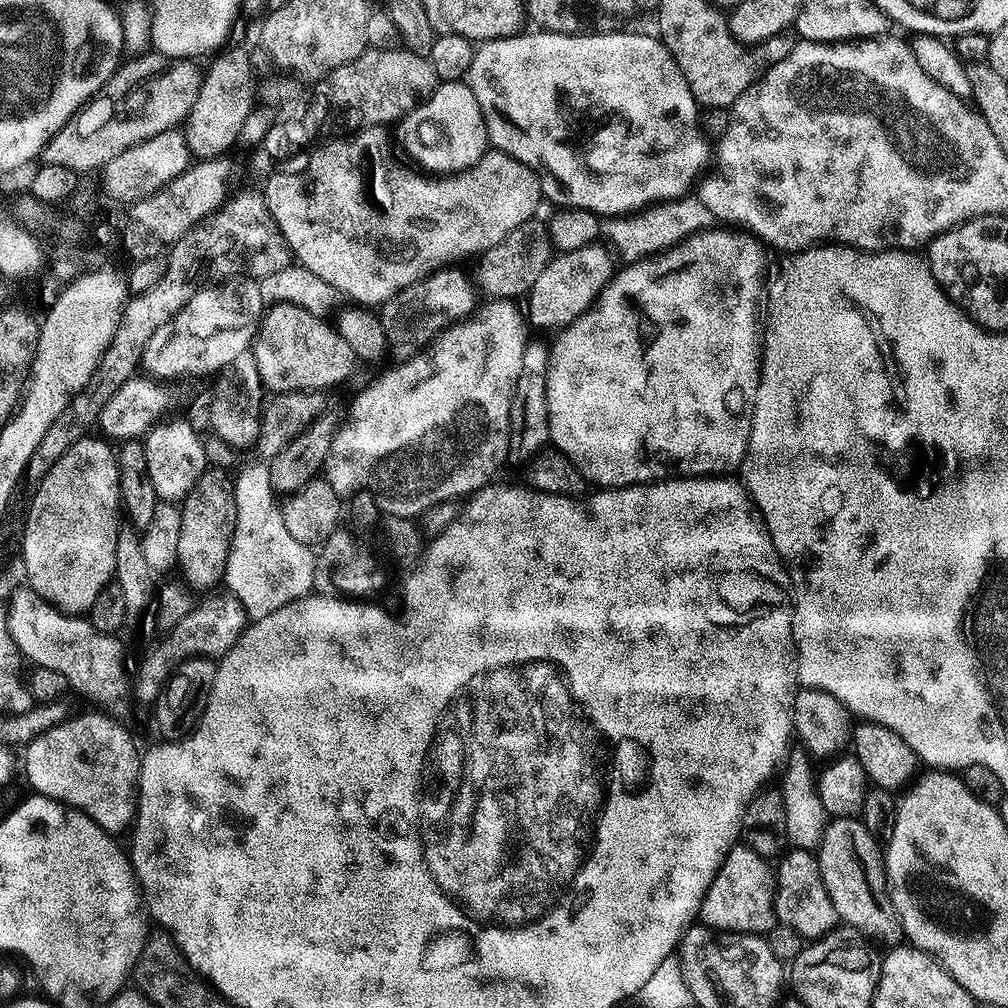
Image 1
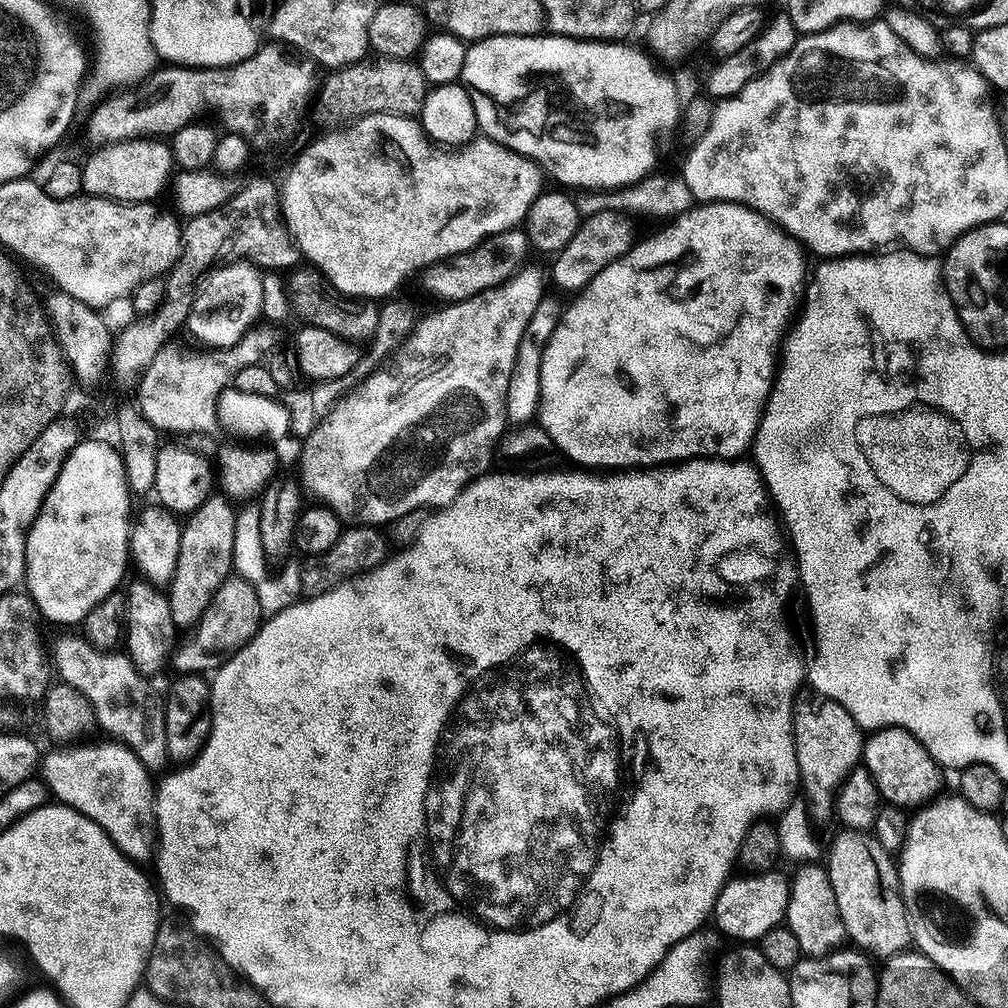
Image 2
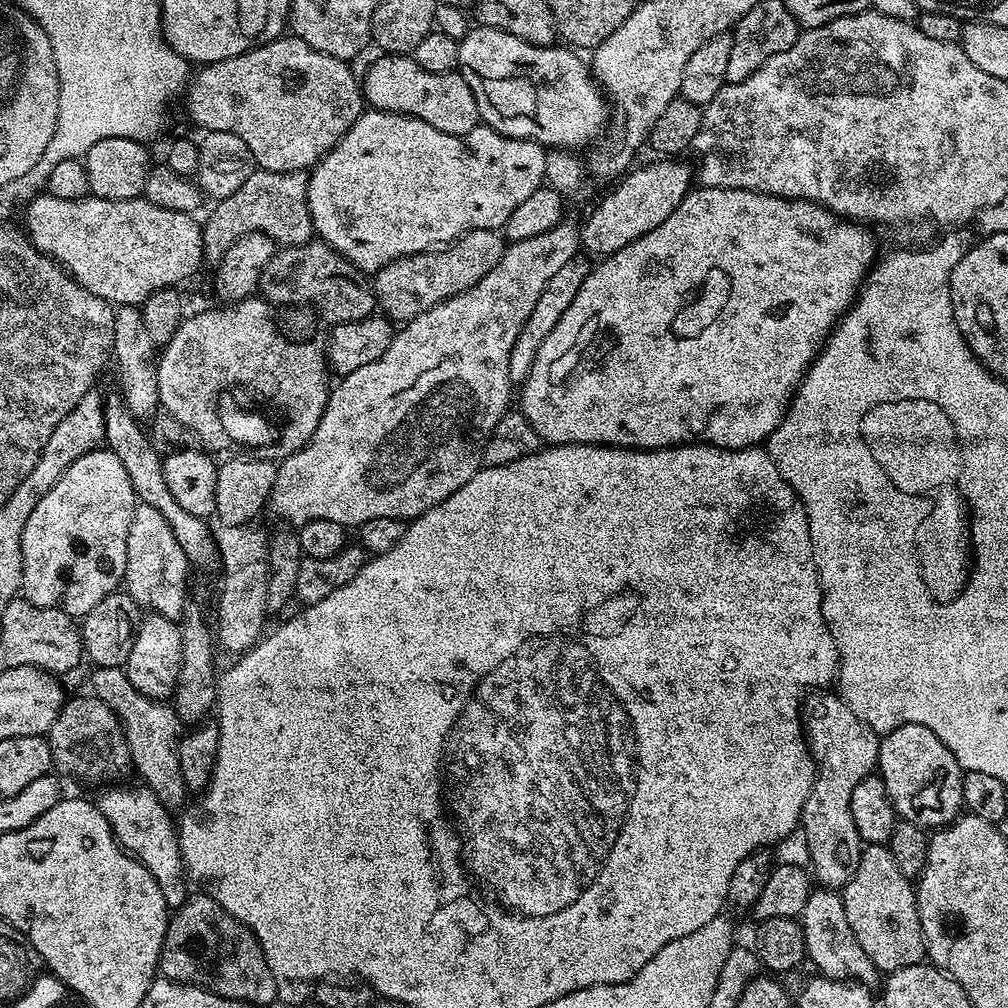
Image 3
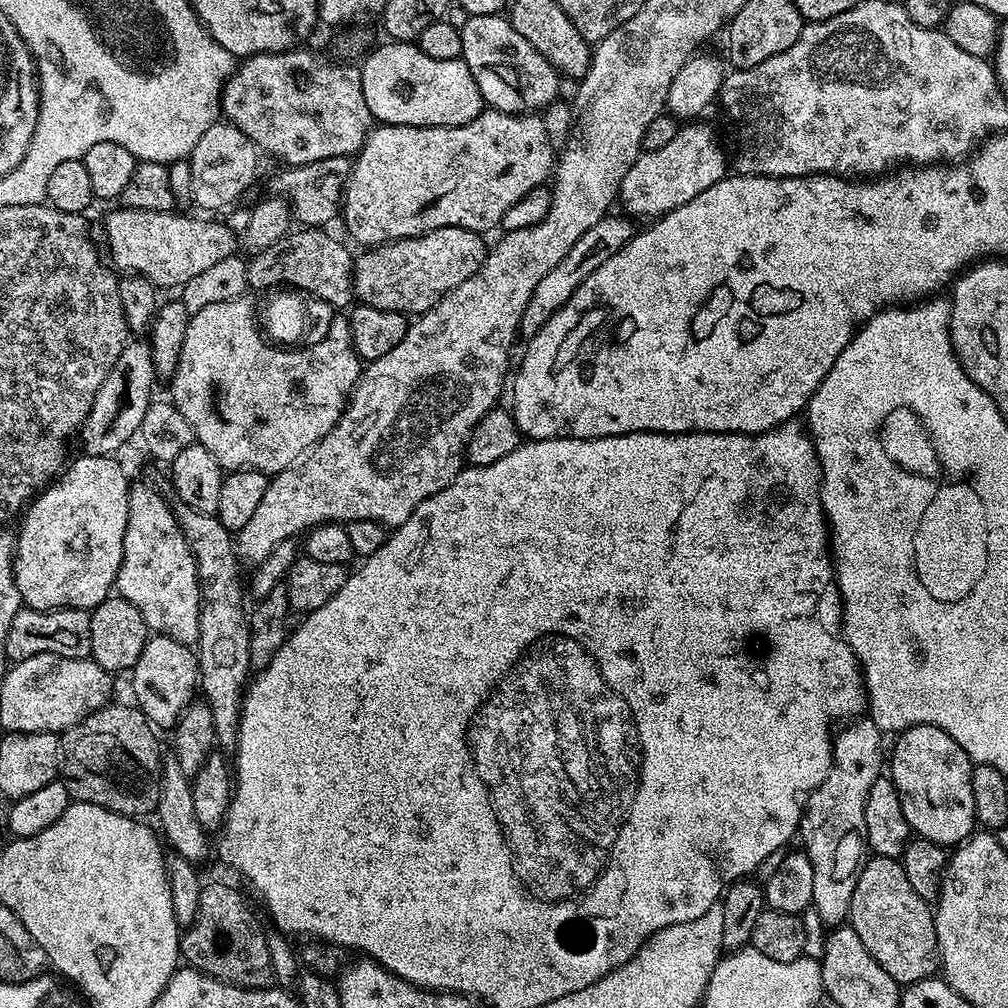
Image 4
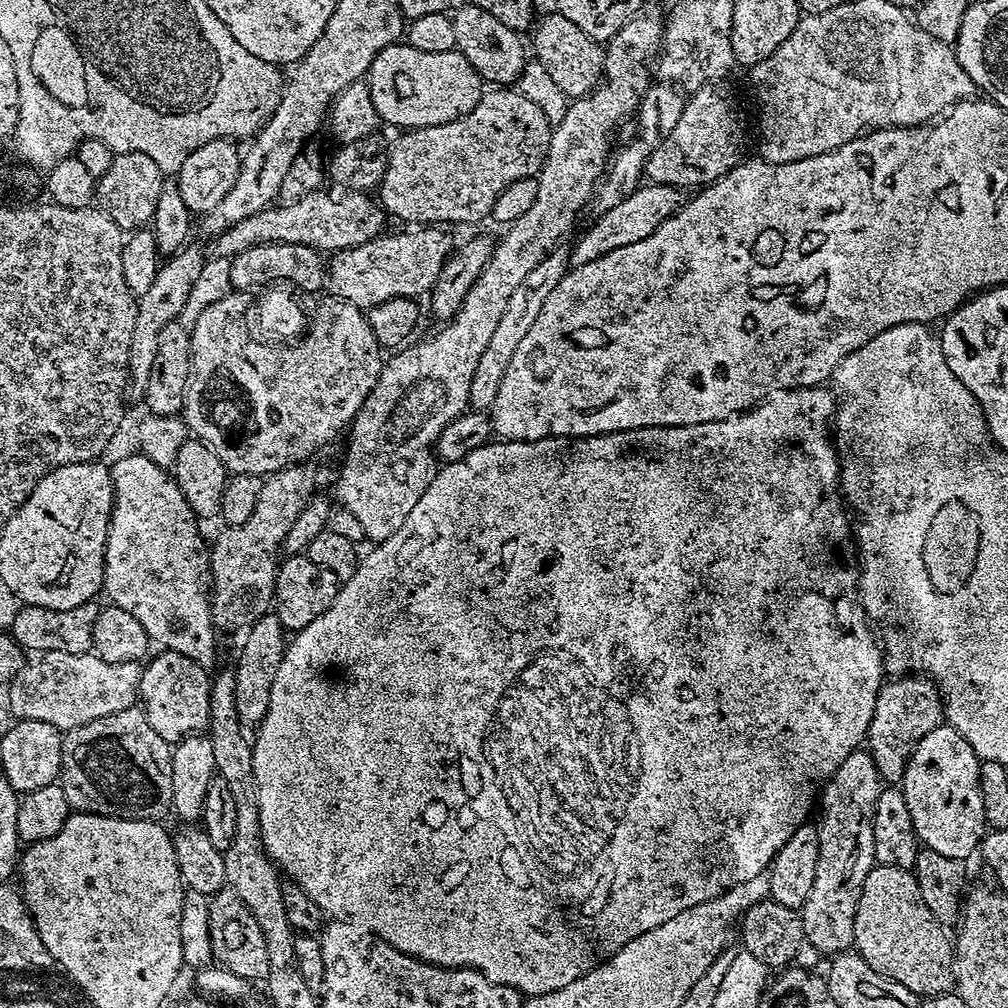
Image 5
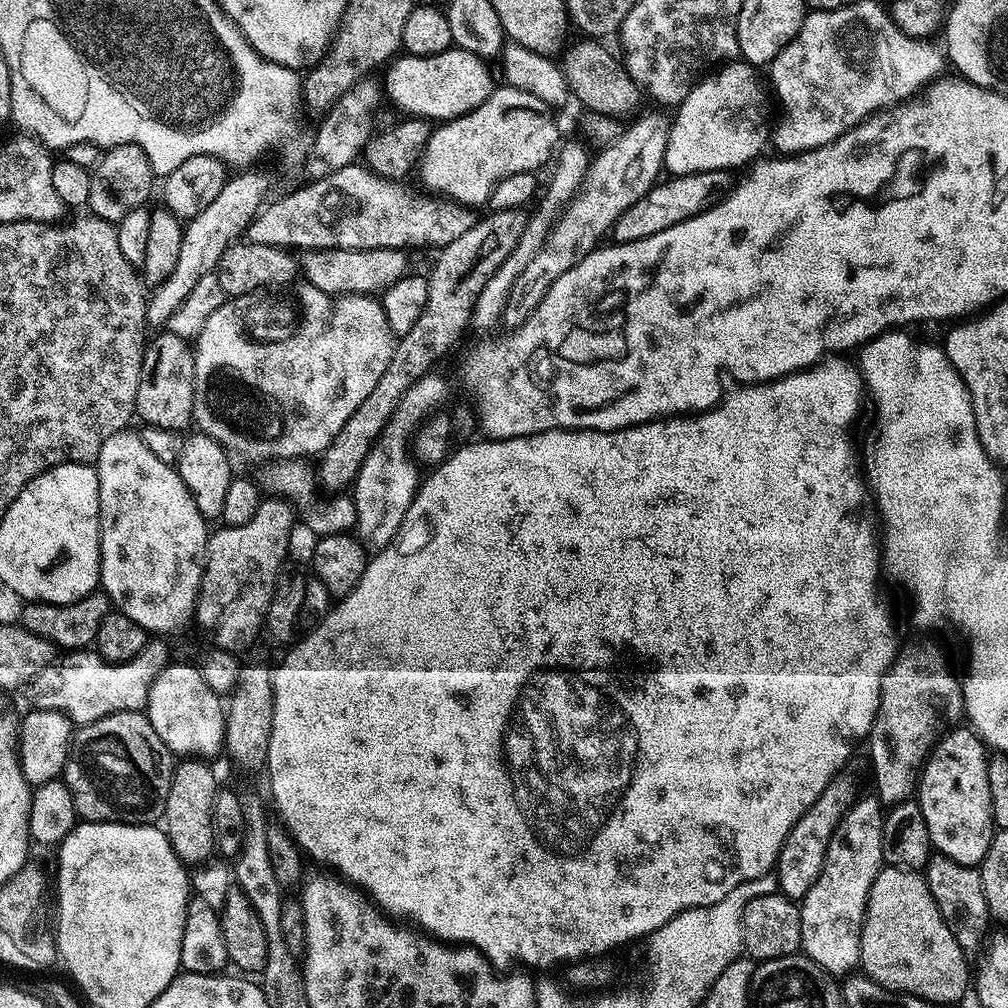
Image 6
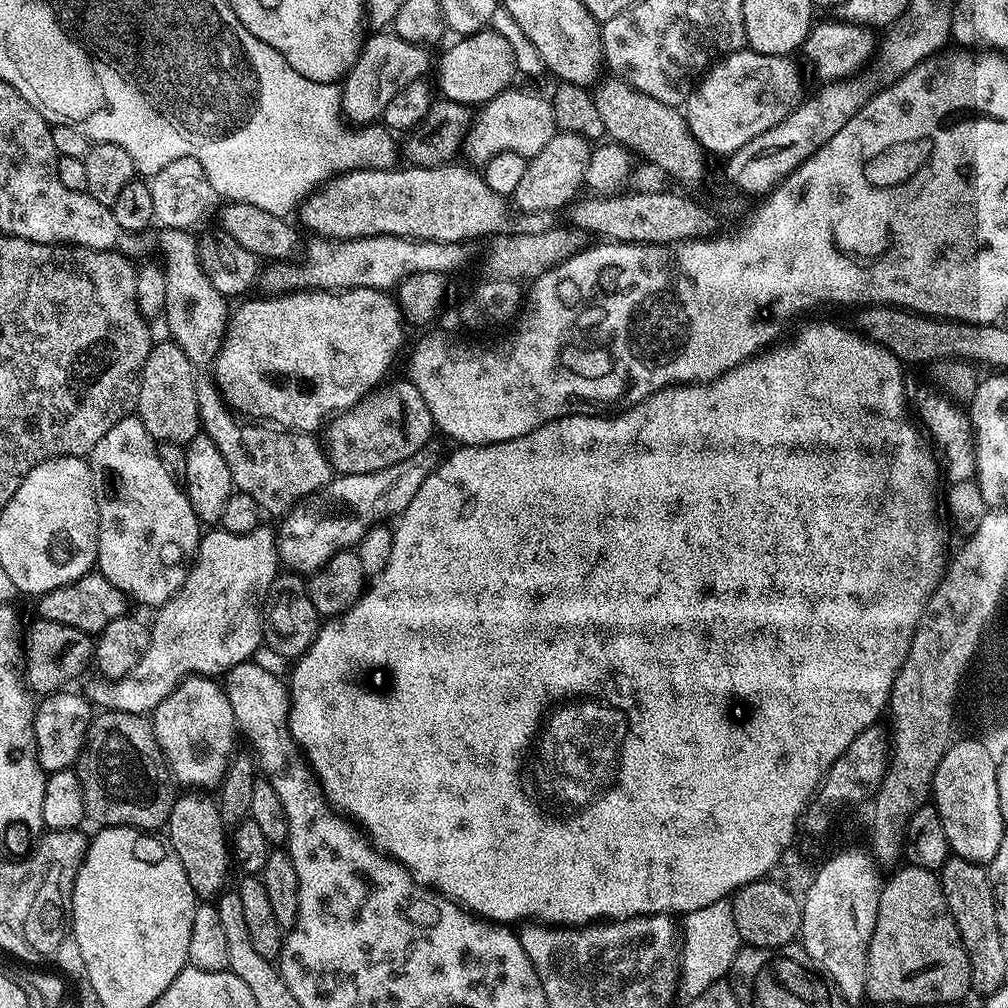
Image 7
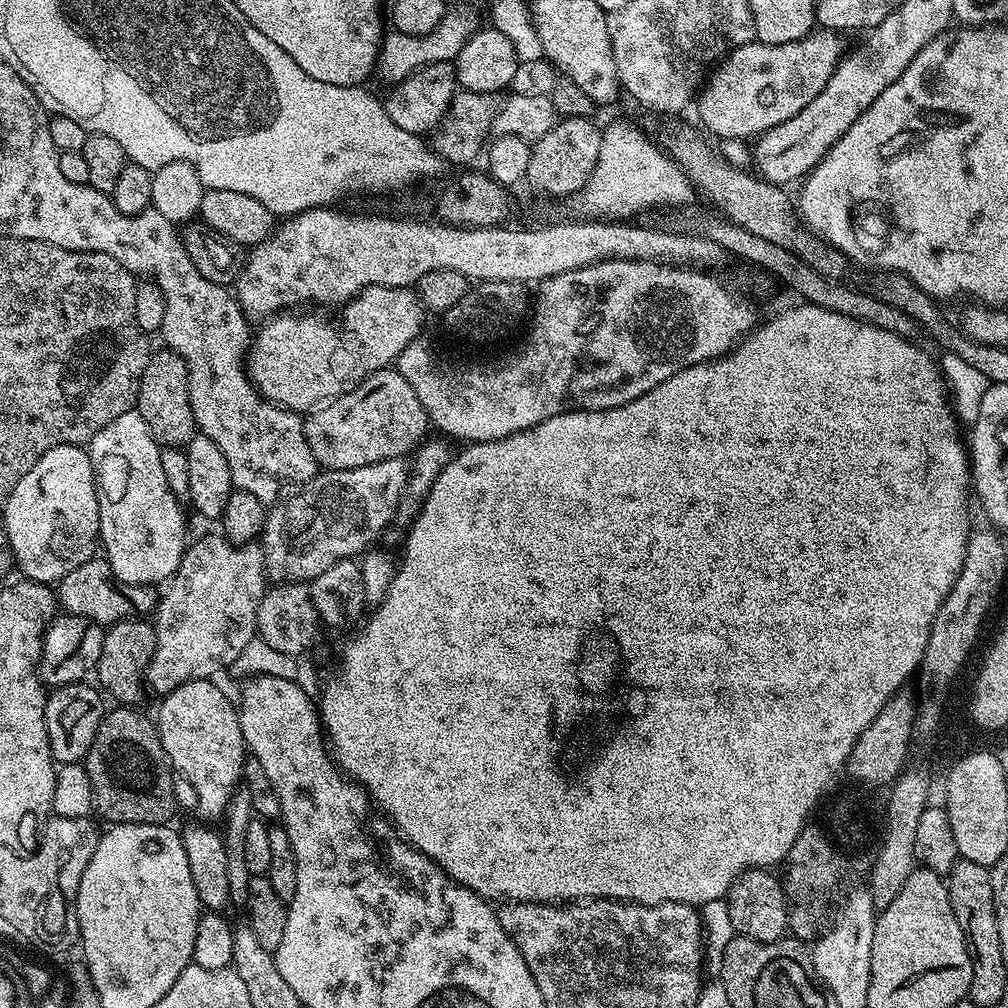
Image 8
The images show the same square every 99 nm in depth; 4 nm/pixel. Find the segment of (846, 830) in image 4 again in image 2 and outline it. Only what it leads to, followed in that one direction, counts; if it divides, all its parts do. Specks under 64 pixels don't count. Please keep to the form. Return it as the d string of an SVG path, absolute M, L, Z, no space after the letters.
M804 690L797 695L792 704L792 733L794 734L803 799L807 801L808 812L812 820L817 825L824 824L828 819L830 821L833 819L836 793L844 784L844 779L861 763L866 739L865 729L860 728L858 722L854 722L854 718L838 702L825 696L818 696L815 691Z

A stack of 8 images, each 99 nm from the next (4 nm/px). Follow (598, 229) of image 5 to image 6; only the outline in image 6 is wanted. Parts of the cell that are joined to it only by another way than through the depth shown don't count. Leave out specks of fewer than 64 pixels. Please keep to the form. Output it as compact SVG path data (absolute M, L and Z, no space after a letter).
M723 168L722 170L695 172L685 176L672 176L668 178L668 181L665 179L657 183L655 188L651 188L638 202L634 202L630 210L626 210L617 218L616 224L610 231L611 239L615 243L625 244L642 238L650 238L650 234L658 234L678 222L702 214L716 203L721 194L727 193L733 187L732 176L733 173L729 169Z

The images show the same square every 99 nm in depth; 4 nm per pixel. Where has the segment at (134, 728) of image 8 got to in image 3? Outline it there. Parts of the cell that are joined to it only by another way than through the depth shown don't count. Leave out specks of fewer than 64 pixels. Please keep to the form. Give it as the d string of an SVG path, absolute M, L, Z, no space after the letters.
M94 694L88 696L69 695L62 710L46 733L52 755L52 767L61 777L81 780L84 784L108 786L120 782L132 768L130 746L122 730L120 720L106 702Z

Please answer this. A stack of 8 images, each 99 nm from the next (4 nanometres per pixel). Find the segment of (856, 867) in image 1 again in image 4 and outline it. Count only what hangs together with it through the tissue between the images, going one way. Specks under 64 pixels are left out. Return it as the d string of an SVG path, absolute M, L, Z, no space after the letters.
M872 856L865 859L864 866L858 874L858 882L854 886L854 898L850 902L848 911L850 926L862 938L862 946L894 978L896 983L907 986L935 977L938 972L938 949L936 947L936 918L929 901L923 900L910 886L910 878L906 878L906 870L897 858Z

